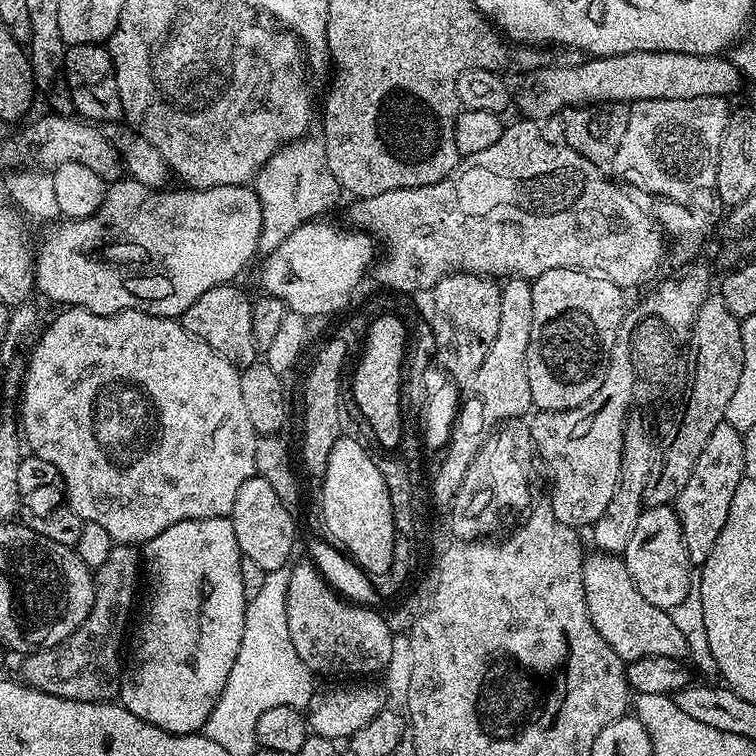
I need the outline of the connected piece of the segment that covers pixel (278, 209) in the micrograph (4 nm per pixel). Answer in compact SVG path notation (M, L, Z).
M300 138L277 148L276 153L260 167L259 174L254 177L258 202L262 206L262 234L259 247L261 253L267 254L278 250L278 246L282 246L282 242L286 242L286 238L290 238L294 230L323 217L320 215L327 208L334 207L339 202L340 196L342 197L340 184L334 178L334 174L330 174L330 166L326 166L323 143L319 139L312 139Z

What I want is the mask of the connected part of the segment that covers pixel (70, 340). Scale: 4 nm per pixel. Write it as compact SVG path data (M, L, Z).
M71 306L57 312L60 313L49 322L48 329L33 346L28 372L26 368L23 373L19 419L22 421L23 439L27 447L28 444L32 447L29 448L31 455L46 458L46 462L52 463L54 470L60 472L59 483L64 484L64 492L68 495L67 507L72 508L74 514L81 516L85 522L98 522L98 526L105 528L106 534L110 534L112 541L120 546L142 546L178 522L231 517L234 498L238 498L242 482L256 475L254 450L258 439L258 433L246 415L237 365L231 364L222 354L206 346L206 342L187 332L176 318L152 316L149 312L135 310L113 316L95 316L85 308Z

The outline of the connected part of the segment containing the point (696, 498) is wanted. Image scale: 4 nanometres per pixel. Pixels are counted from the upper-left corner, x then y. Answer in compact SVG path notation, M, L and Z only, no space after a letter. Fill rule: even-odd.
M726 422L714 426L710 438L706 438L706 446L702 446L702 454L698 454L698 462L694 462L690 482L686 482L674 501L684 545L693 565L704 564L710 550L714 550L714 542L718 542L718 534L722 534L722 526L726 526L730 502L734 502L734 490L738 490L745 462L744 432Z

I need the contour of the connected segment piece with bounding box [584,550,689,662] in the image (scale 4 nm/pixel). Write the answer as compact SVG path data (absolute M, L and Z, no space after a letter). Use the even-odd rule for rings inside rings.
M599 550L593 553L593 556L591 553L584 558L584 597L590 622L594 622L594 630L606 638L610 650L625 662L647 656L665 656L675 660L687 657L687 642L674 626L671 611L650 606L650 602L638 594L638 586L634 586L619 555Z

